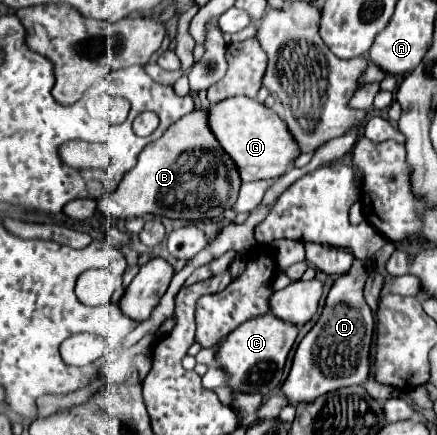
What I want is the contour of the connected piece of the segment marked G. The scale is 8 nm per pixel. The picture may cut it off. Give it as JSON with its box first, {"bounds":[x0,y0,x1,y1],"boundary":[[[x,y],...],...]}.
{"bounds":[210,96,300,182],"boundary":[[[234,96],[226,98],[220,104],[210,108],[210,130],[222,144],[222,148],[230,154],[230,158],[236,162],[242,182],[252,182],[252,180],[276,180],[282,174],[286,174],[296,158],[300,156],[296,140],[290,136],[290,130],[286,128],[286,122],[272,112],[266,104],[254,100],[254,98],[244,98],[244,96]]]}

